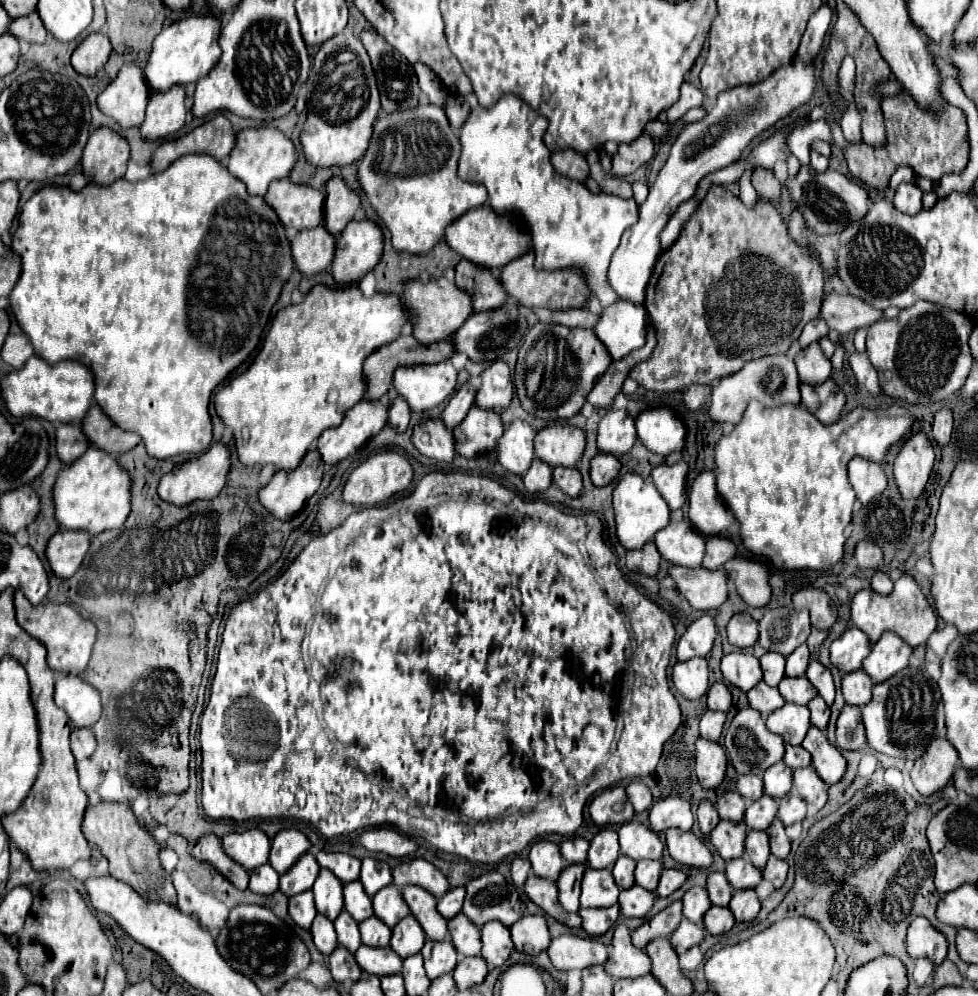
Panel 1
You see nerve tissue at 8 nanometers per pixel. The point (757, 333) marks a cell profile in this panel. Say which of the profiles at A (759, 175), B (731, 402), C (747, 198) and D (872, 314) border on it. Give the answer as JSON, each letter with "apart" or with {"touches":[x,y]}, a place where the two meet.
{"A":{"touches":[768,201]},"B":{"touches":[745,364]},"C":{"touches":[745,205]},"D":{"touches":[820,305]}}

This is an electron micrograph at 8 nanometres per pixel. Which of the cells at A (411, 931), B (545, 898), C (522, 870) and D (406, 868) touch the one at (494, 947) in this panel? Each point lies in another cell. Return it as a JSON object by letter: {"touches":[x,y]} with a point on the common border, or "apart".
{"A":"apart","B":"apart","C":"apart","D":"apart"}

